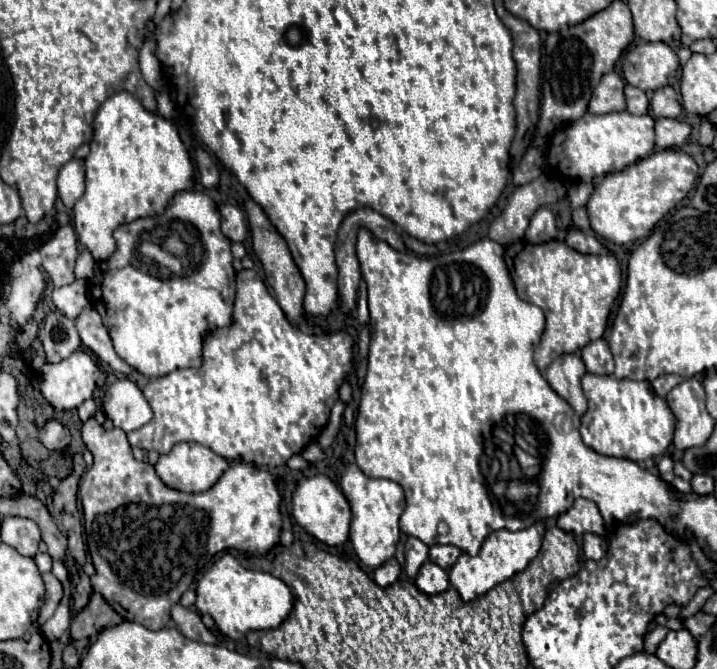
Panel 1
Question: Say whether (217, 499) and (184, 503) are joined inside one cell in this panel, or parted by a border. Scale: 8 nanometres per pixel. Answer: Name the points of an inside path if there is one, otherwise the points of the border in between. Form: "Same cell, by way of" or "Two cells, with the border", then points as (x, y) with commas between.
Same cell, by way of (199, 502)

